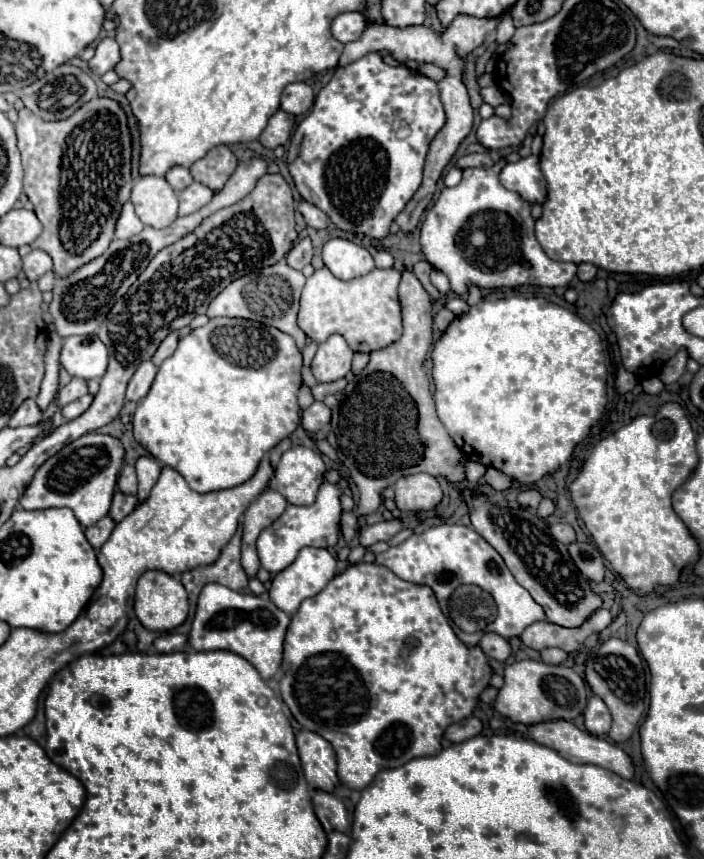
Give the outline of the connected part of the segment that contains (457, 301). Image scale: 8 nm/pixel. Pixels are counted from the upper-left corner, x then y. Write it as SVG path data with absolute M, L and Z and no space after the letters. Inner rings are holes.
M454 297L454 299L448 299L446 301L446 307L454 313L454 315L464 315L470 311L470 305L462 299L462 297Z

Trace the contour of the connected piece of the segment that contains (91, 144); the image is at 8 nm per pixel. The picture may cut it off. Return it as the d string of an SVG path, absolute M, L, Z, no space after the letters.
M108 97L88 101L84 107L80 107L80 111L76 111L76 115L60 123L44 123L42 119L36 119L32 111L20 109L16 137L24 165L24 193L34 203L34 213L44 225L42 235L32 243L32 247L46 251L54 259L56 275L68 275L108 249L120 207L130 199L132 141L126 115L120 105Z

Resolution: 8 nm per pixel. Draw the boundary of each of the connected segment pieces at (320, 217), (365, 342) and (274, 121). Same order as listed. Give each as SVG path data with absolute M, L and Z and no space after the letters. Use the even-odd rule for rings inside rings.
M298 201L296 211L304 217L304 221L306 221L308 227L314 227L314 229L326 229L328 217L326 217L318 207L314 207L314 205L306 203L306 201Z
M394 267L372 269L368 275L350 281L336 279L328 269L318 269L312 277L306 279L300 299L298 325L310 339L318 343L324 343L330 335L338 333L354 351L372 353L384 349L390 343L398 341L402 335L402 315L398 299L400 279L402 273Z
M276 111L270 117L266 129L262 131L260 143L266 149L276 149L278 145L284 145L288 141L292 127L294 127L294 115L288 115L286 111Z

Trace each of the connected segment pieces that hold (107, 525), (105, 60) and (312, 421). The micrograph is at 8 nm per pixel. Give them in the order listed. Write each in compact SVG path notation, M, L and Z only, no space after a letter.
M106 515L106 517L102 517L98 523L94 523L92 527L86 527L86 529L84 529L86 539L90 541L90 545L92 545L94 549L100 549L100 547L106 543L106 539L110 537L114 525L116 525L116 523Z
M104 37L102 41L98 41L96 53L94 53L94 57L88 61L88 67L90 67L96 75L104 75L104 73L110 71L118 61L120 61L120 49L118 49L116 39Z
M314 401L304 413L302 413L302 427L308 431L308 433L316 433L320 429L324 429L326 425L330 423L330 409L320 403L320 401Z

